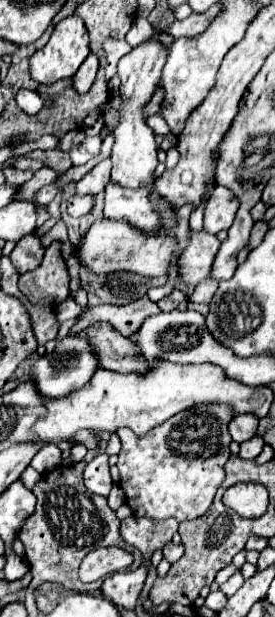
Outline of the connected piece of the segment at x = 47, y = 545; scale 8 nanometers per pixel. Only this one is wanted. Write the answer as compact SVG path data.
M79 461L69 467L57 467L45 473L33 487L37 497L37 509L31 517L27 517L25 525L19 531L19 539L25 547L25 559L33 573L31 589L37 589L41 583L59 583L69 591L97 591L101 589L101 581L97 583L83 583L77 575L77 569L87 553L99 547L121 547L135 551L139 559L139 551L129 547L121 535L119 525L121 521L115 517L115 511L109 509L107 499L99 495L87 493L83 485L83 469L85 461Z

